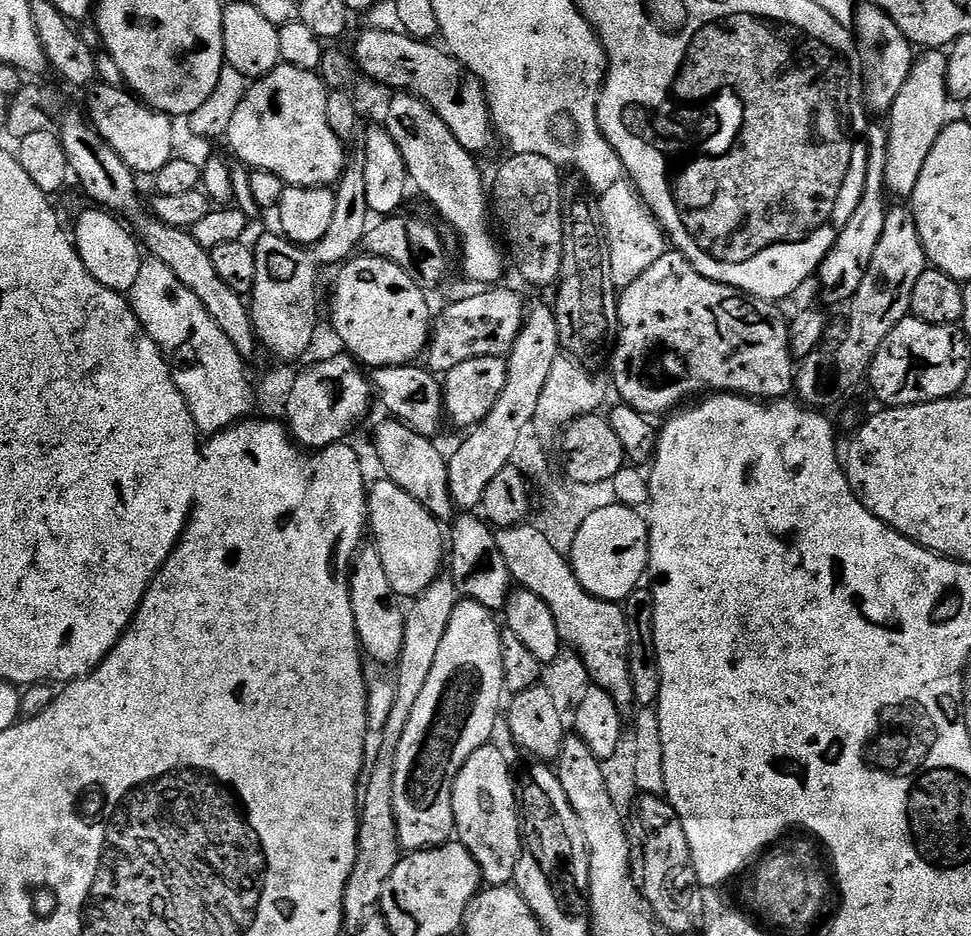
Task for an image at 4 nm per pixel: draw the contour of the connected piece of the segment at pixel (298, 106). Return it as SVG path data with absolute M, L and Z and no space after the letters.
M281 63L273 72L253 79L242 102L238 102L238 110L234 110L234 122L230 122L226 137L226 143L236 155L235 159L257 172L278 174L285 185L293 188L326 188L335 185L344 173L346 144L330 128L327 117L328 93L329 89L317 73L298 70L285 63Z

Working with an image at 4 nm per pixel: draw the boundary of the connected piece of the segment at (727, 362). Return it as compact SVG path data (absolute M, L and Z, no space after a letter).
M666 250L642 278L619 293L616 353L610 371L614 392L649 418L663 417L679 409L687 396L701 394L735 394L765 402L785 399L794 388L794 359L788 345L789 321L776 308L771 300L759 300L706 278L682 253Z

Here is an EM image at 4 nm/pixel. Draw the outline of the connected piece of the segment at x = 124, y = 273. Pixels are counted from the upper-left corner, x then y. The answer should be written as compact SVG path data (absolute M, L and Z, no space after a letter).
M96 206L89 209L89 212L77 218L74 231L76 253L82 258L82 266L86 266L86 270L90 270L90 274L94 274L102 286L121 294L131 293L134 281L138 279L138 270L142 270L145 262L142 245L113 213Z

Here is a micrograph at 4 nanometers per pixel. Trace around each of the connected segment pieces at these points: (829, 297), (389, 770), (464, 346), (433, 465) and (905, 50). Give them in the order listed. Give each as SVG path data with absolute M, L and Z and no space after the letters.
M872 122L868 125L868 161L862 198L854 214L850 214L850 222L846 222L838 234L832 251L820 264L818 281L820 280L821 286L824 287L824 300L828 304L843 305L851 301L858 286L862 286L862 278L870 266L870 258L874 258L874 250L878 247L878 238L882 238L882 226L886 222L890 200L884 187L888 161L888 129L883 123L880 124Z
M444 574L430 586L426 586L426 590L422 590L422 594L407 605L404 614L406 634L402 638L402 654L396 659L394 665L394 671L396 671L394 706L382 725L384 741L380 744L376 765L373 766L372 773L370 768L362 788L362 807L359 809L358 816L364 819L364 836L356 836L356 855L360 857L360 868L355 865L352 867L352 877L348 879L348 888L344 891L345 913L364 912L371 904L372 907L379 905L384 883L394 872L396 863L402 859L402 849L395 837L396 828L388 828L388 808L380 812L384 820L368 820L368 812L372 812L372 804L384 804L384 800L392 800L396 747L410 718L410 710L414 710L414 702L418 702L418 694L422 694L426 686L426 678L430 678L434 658L438 655L438 646L446 634L446 626L450 626L450 614L454 614L461 599L459 590L452 585L451 575Z
M492 286L487 290L476 290L473 296L464 296L461 300L456 300L444 313L435 317L430 333L430 339L426 349L428 356L427 367L436 374L447 374L454 370L454 366L462 366L470 358L486 358L487 356L507 357L511 352L514 342L524 325L526 315L526 303L512 288L502 288L503 286Z
M388 418L376 428L376 452L380 455L383 475L394 481L410 498L419 502L427 512L437 518L445 518L454 512L450 486L448 485L448 461L445 453L435 448L433 441L416 433L407 424Z
M860 2L856 6L856 22L854 25L854 52L858 57L859 67L862 69L862 80L864 76L864 88L862 84L862 100L865 105L873 113L881 112L887 114L891 112L894 106L894 98L898 98L898 94L902 90L902 86L906 82L906 78L910 74L914 63L914 46L902 34L902 30L898 30L898 26L894 26L894 18L890 18L890 14L886 14L882 10L878 10L871 2Z

